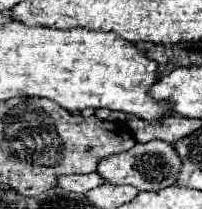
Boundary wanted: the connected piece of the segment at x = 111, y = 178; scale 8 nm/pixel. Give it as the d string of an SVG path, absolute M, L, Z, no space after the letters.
M155 139L155 141L149 141L149 143L137 143L129 151L101 159L99 165L97 165L97 173L107 183L113 183L113 185L133 185L139 191L157 191L157 189L173 185L173 181L177 179L179 167L181 167L181 159L177 157L171 143Z

